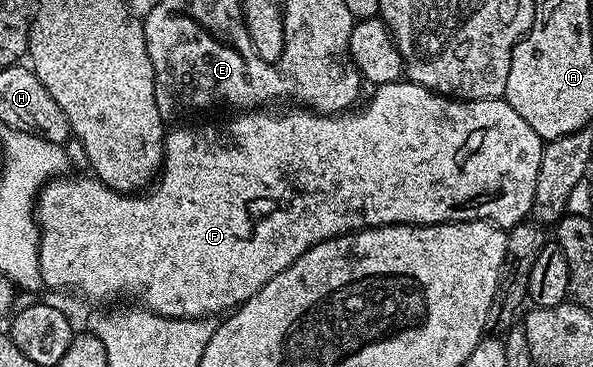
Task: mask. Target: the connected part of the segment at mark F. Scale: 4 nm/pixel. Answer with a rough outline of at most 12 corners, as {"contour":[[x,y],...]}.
{"contour":[[504,98],[173,128],[38,192],[43,285],[229,313],[314,244],[534,211]]}

